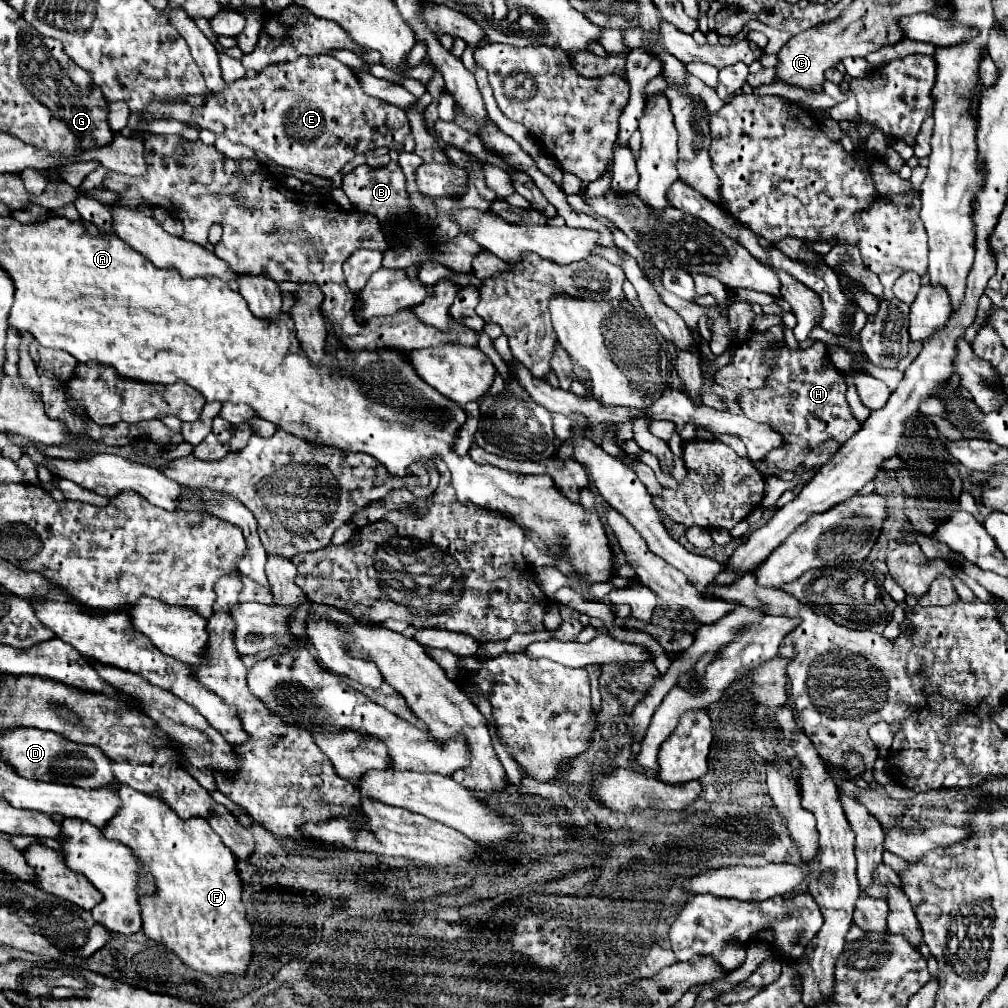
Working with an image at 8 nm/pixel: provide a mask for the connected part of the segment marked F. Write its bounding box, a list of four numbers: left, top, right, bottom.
[101,785,253,975]

